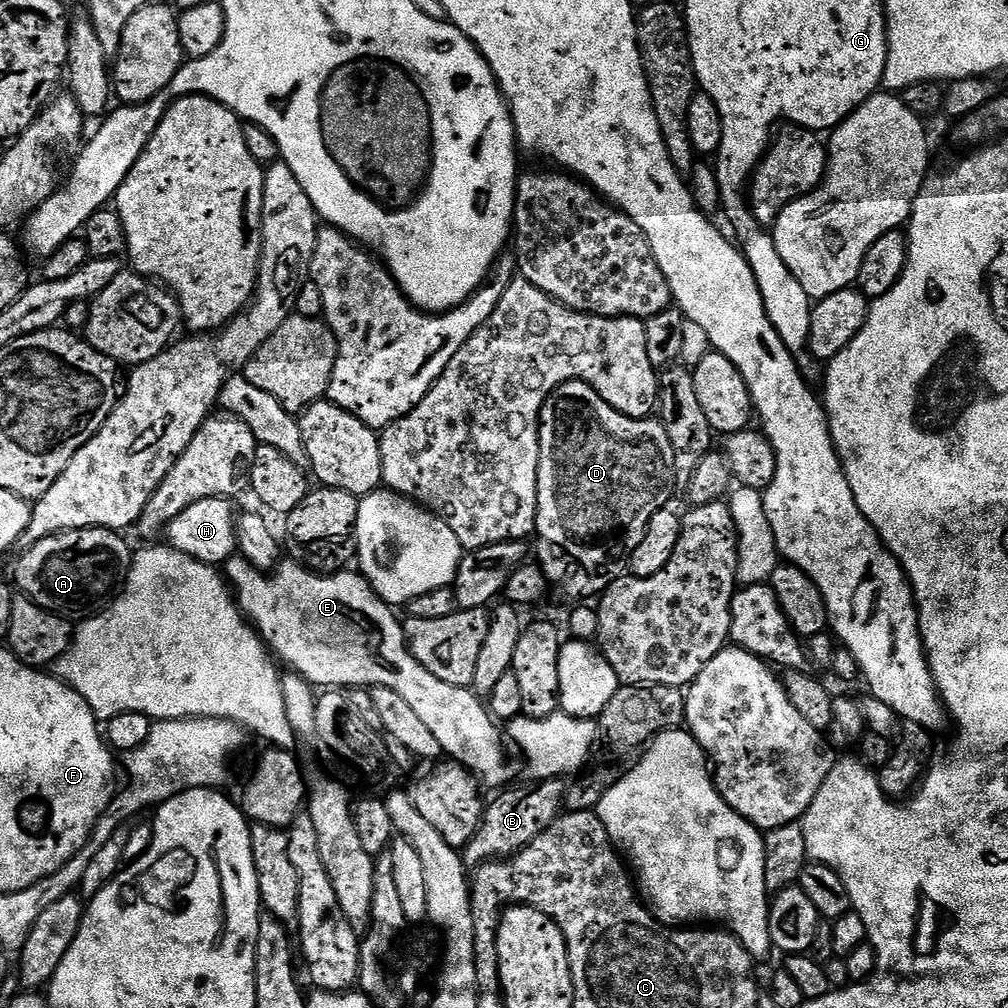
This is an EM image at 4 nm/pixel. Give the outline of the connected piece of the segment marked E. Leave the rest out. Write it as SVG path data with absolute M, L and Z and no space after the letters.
M237 554L223 565L222 572L247 623L256 629L271 655L281 665L288 664L284 666L303 676L309 684L324 690L394 690L394 694L401 696L414 709L414 714L422 718L422 723L434 733L434 738L438 738L438 746L445 757L473 773L492 772L499 766L500 732L496 729L497 721L488 711L485 701L471 688L450 686L450 682L434 678L434 674L430 674L430 670L426 670L426 666L414 658L404 638L403 623L399 619L396 621L396 616L392 613L395 611L376 595L371 584L359 571L341 570L335 574L317 574L307 571L298 563L281 562L268 575L258 571Z

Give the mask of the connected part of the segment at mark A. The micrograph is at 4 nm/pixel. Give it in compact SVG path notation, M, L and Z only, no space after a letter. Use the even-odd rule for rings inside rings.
M79 528L42 538L17 562L15 587L56 616L98 616L123 592L132 566L133 549L128 549L120 536L119 531L110 528Z

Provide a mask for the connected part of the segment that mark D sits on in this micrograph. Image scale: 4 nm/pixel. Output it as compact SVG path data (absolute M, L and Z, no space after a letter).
M581 380L559 384L544 399L539 433L535 559L555 590L573 596L576 602L583 601L583 596L599 597L625 575L634 550L646 538L650 518L669 507L668 499L672 491L677 491L676 459L670 438L659 419L635 420L622 414Z

